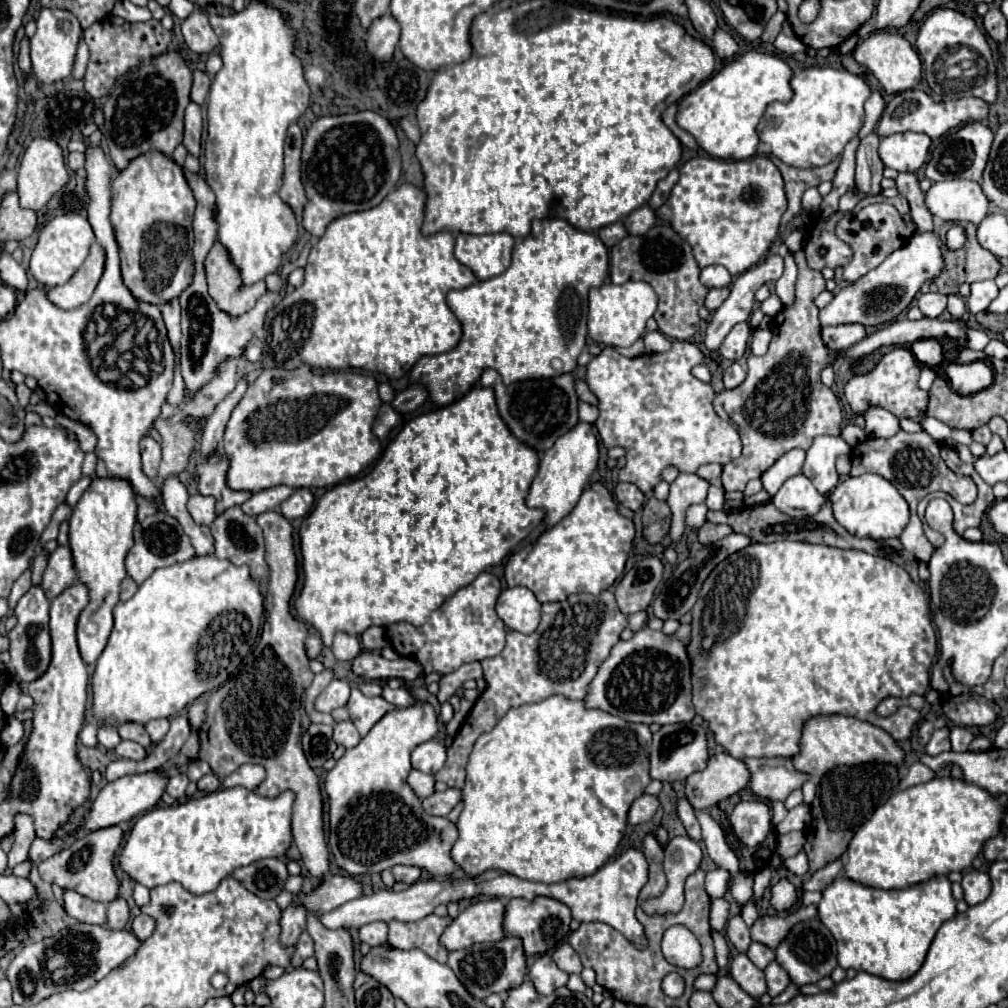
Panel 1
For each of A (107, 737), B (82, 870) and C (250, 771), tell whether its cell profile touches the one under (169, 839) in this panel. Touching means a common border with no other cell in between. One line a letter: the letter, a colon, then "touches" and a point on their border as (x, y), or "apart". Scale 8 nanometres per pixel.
A: apart
B: touches (121, 844)
C: touches (240, 786)

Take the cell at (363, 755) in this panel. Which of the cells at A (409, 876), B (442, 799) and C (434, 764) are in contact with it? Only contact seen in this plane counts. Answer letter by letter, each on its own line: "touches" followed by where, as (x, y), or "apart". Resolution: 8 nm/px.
A: touches (408, 865)
B: touches (430, 814)
C: touches (417, 746)

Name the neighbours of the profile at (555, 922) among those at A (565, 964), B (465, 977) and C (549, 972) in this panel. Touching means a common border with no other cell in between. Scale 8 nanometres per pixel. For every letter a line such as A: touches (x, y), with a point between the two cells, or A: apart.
A: touches (558, 945)
B: touches (521, 944)
C: touches (539, 955)

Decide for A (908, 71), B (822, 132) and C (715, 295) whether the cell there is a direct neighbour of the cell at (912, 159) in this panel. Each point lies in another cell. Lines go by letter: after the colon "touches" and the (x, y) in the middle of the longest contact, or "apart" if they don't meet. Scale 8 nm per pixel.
A: apart
B: apart
C: apart

